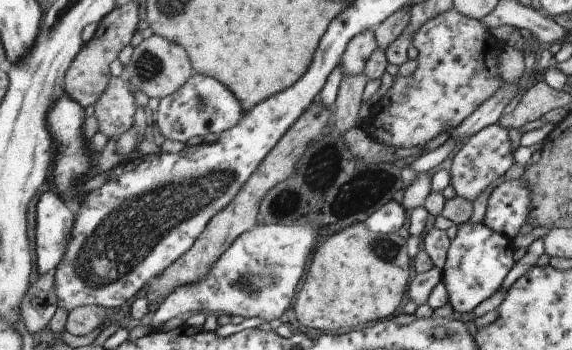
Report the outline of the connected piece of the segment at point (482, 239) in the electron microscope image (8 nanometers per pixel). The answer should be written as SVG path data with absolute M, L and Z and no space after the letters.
M464 223L457 226L454 238L449 240L445 262L439 266L440 282L446 288L447 303L453 311L460 315L470 313L481 301L497 291L502 279L512 267L513 250L511 240L488 229L482 223L477 225Z

